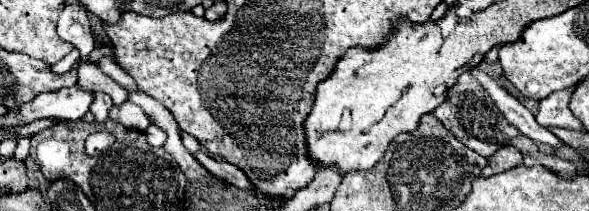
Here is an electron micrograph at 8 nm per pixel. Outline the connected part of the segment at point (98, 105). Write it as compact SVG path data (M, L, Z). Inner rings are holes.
M96 93L96 99L92 101L90 111L94 113L94 117L96 117L98 123L104 123L104 121L108 119L108 111L110 111L110 107L112 107L112 99L110 99L110 95L106 95L106 93Z

